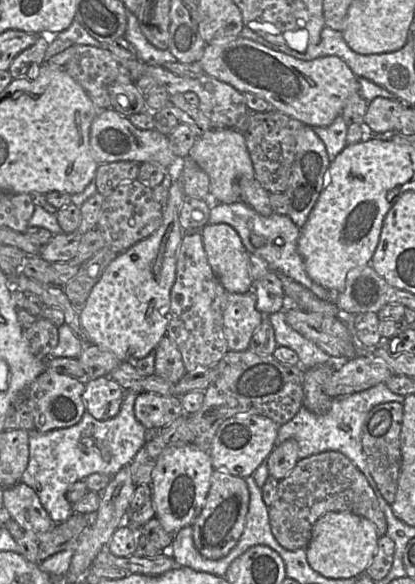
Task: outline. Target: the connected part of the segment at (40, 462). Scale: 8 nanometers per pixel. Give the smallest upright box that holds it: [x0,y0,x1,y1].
[20,391,146,523]

